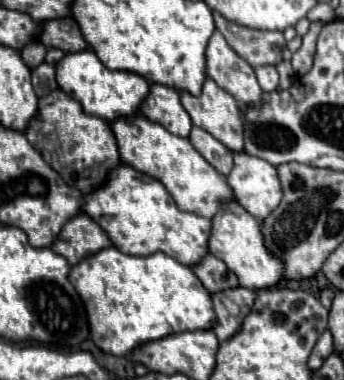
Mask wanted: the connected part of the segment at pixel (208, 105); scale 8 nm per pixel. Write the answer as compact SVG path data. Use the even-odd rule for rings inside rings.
M211 78L203 84L201 96L191 96L187 92L181 92L181 104L189 112L195 126L207 130L213 134L221 144L225 144L231 152L243 152L243 130L245 130L245 112L243 106L225 90L221 90Z

